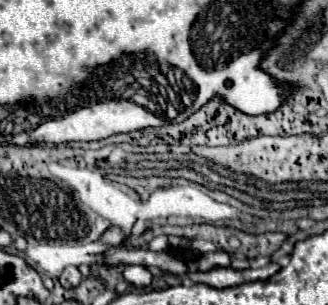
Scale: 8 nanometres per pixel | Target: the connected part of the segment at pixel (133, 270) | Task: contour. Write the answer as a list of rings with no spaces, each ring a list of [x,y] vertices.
[[[128,264],[124,268],[124,278],[136,288],[146,288],[152,282],[152,274],[144,266],[136,266],[136,264]]]

